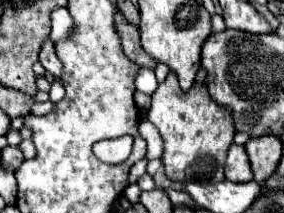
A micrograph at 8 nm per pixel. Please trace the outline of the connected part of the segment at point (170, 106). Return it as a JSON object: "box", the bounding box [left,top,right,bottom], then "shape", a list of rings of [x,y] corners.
{"box":[147,72,233,182],"shape":[[[173,72],[167,74],[165,82],[159,84],[157,92],[151,96],[151,108],[147,112],[149,122],[153,122],[161,138],[165,142],[165,154],[163,154],[163,164],[167,170],[167,176],[175,182],[221,182],[225,180],[223,176],[223,166],[225,158],[229,152],[229,146],[233,144],[233,118],[229,118],[229,110],[225,106],[217,106],[213,102],[205,82],[203,84],[193,84],[189,92],[183,92],[179,88],[177,76]]]}

